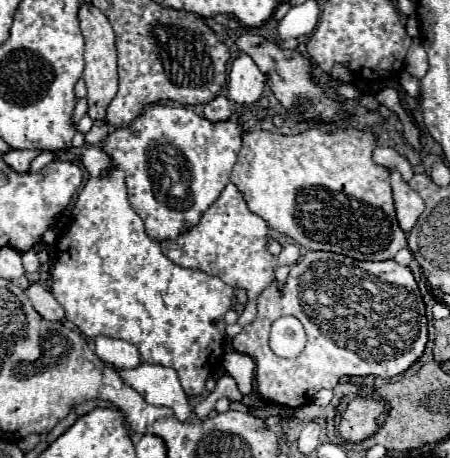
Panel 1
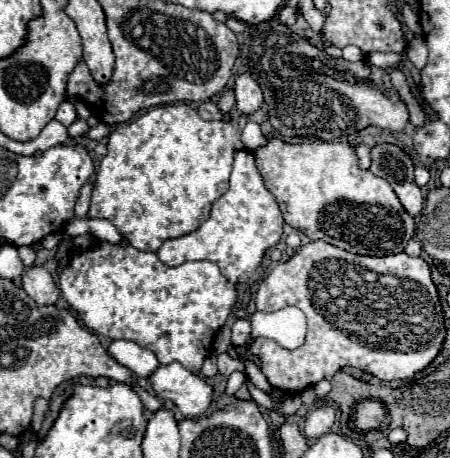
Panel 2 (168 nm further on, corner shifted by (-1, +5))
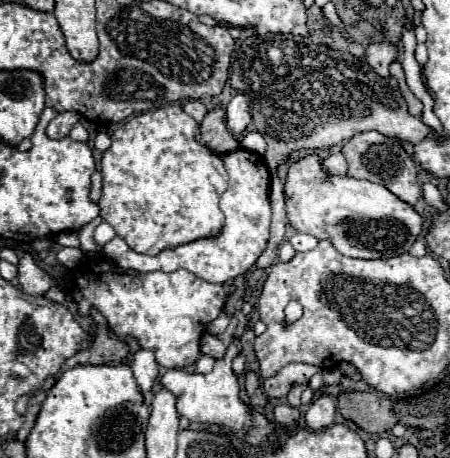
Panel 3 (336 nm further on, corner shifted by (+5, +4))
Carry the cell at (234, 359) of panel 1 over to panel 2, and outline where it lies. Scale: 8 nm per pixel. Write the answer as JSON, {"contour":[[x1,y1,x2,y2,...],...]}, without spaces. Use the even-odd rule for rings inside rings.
{"contour":[[246,361,246,375,248,375,248,379,250,379,258,389,262,389,262,391,266,391,266,393,272,391,272,385,268,383,268,379,264,377,264,373,262,373,252,361]]}

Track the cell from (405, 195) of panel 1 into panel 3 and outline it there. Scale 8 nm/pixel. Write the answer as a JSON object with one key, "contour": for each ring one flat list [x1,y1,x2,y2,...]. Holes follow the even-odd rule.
{"contour":[[362,132,356,134,352,140,344,142,342,152,348,160,348,174,354,178,364,178,370,182,380,182,392,194,396,194,402,202,414,206,422,196,422,184,418,182,418,172,412,158,404,152,398,140,388,138,380,132]]}

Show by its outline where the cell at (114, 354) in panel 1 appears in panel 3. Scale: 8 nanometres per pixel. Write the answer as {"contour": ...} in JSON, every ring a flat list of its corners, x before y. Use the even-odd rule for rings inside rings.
{"contour":[[138,350,134,356,132,356,132,362,130,362,130,368,134,372,134,378,140,386,140,390,144,394,148,394,160,374,160,368,156,364,156,358,150,350]]}

